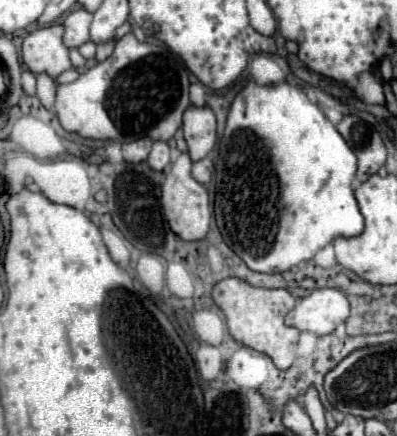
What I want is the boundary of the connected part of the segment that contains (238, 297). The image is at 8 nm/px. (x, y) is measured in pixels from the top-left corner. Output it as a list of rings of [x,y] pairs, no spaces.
[[[235,277],[223,279],[213,287],[213,301],[227,317],[231,337],[255,351],[269,355],[277,369],[289,369],[297,357],[299,331],[283,323],[285,315],[295,307],[295,297],[285,289],[261,289],[247,285]]]

